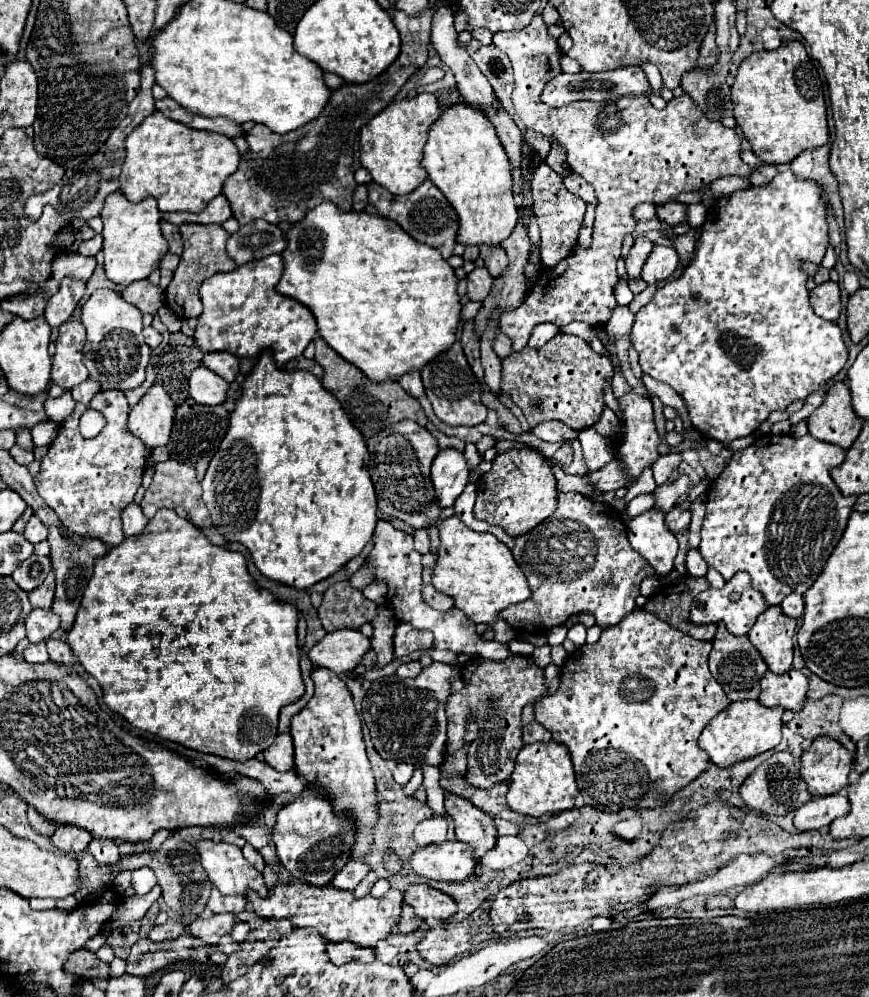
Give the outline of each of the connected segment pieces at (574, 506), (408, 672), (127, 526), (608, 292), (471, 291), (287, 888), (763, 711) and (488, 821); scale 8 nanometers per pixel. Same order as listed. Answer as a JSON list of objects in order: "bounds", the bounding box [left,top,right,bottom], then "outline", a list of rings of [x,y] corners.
[{"bounds":[456,483,656,633],"outline":[[[468,483],[462,495],[456,499],[456,515],[470,529],[488,531],[496,535],[504,545],[508,545],[530,583],[532,599],[506,607],[498,613],[498,617],[516,631],[530,633],[548,633],[552,627],[564,625],[578,613],[592,613],[596,617],[596,625],[600,625],[602,629],[618,625],[622,617],[636,609],[634,599],[640,593],[638,589],[642,579],[656,573],[650,563],[630,547],[622,515],[616,509],[600,501],[592,501],[590,497],[584,497],[580,493],[558,493],[558,501],[558,509],[538,527],[534,527],[526,535],[510,537],[500,527],[478,521],[472,515],[474,483]]]},{"bounds":[396,661,422,677],"outline":[[[406,661],[406,663],[402,663],[402,665],[398,667],[396,675],[398,675],[398,677],[416,677],[420,671],[422,671],[420,661]]]},{"bounds":[122,503,148,537],"outline":[[[130,503],[124,511],[122,511],[122,525],[124,525],[124,535],[132,537],[132,535],[140,535],[146,527],[148,519],[144,517],[140,505]]]},{"bounds":[494,15,752,351],"outline":[[[540,15],[522,31],[496,33],[494,45],[512,61],[516,77],[512,99],[526,129],[538,131],[550,141],[552,137],[558,139],[566,149],[572,171],[580,173],[598,197],[592,247],[578,247],[558,267],[544,269],[530,287],[526,301],[500,317],[500,331],[512,339],[512,351],[522,351],[538,323],[586,321],[598,327],[610,319],[616,307],[616,261],[620,259],[622,239],[636,227],[632,209],[638,203],[666,203],[684,191],[698,191],[706,199],[712,181],[724,175],[748,177],[752,169],[738,155],[738,131],[724,127],[720,121],[710,121],[686,93],[674,97],[662,111],[654,109],[644,95],[622,97],[612,103],[574,101],[562,107],[546,107],[540,99],[542,87],[556,77],[556,71],[562,71],[560,59],[564,53],[558,41],[548,35]]]},{"bounds":[466,267,492,303],"outline":[[[480,267],[468,275],[468,293],[466,295],[470,301],[482,303],[486,299],[486,295],[490,293],[490,287],[492,287],[492,277],[486,271],[486,267]]]},{"bounds":[246,881,402,947],"outline":[[[302,881],[294,883],[276,883],[268,889],[268,897],[260,897],[258,893],[250,891],[246,899],[254,905],[254,913],[266,919],[288,919],[294,927],[314,927],[326,941],[340,943],[350,941],[360,947],[374,947],[376,941],[386,939],[392,933],[392,927],[400,921],[402,913],[402,891],[390,889],[380,899],[366,895],[356,899],[352,891],[334,889],[332,885],[314,887]]]},{"bounds":[700,701,782,767],"outline":[[[736,701],[728,709],[720,711],[700,735],[700,749],[704,749],[710,761],[718,767],[730,767],[738,761],[756,757],[768,749],[774,749],[782,739],[782,707],[768,709],[758,701]]]},{"bounds":[444,793,498,859],"outline":[[[454,793],[446,797],[444,807],[446,807],[446,813],[452,815],[454,819],[456,839],[470,843],[478,859],[496,845],[498,831],[496,831],[494,819],[486,815],[482,809],[474,807],[468,799],[462,799]]]}]

